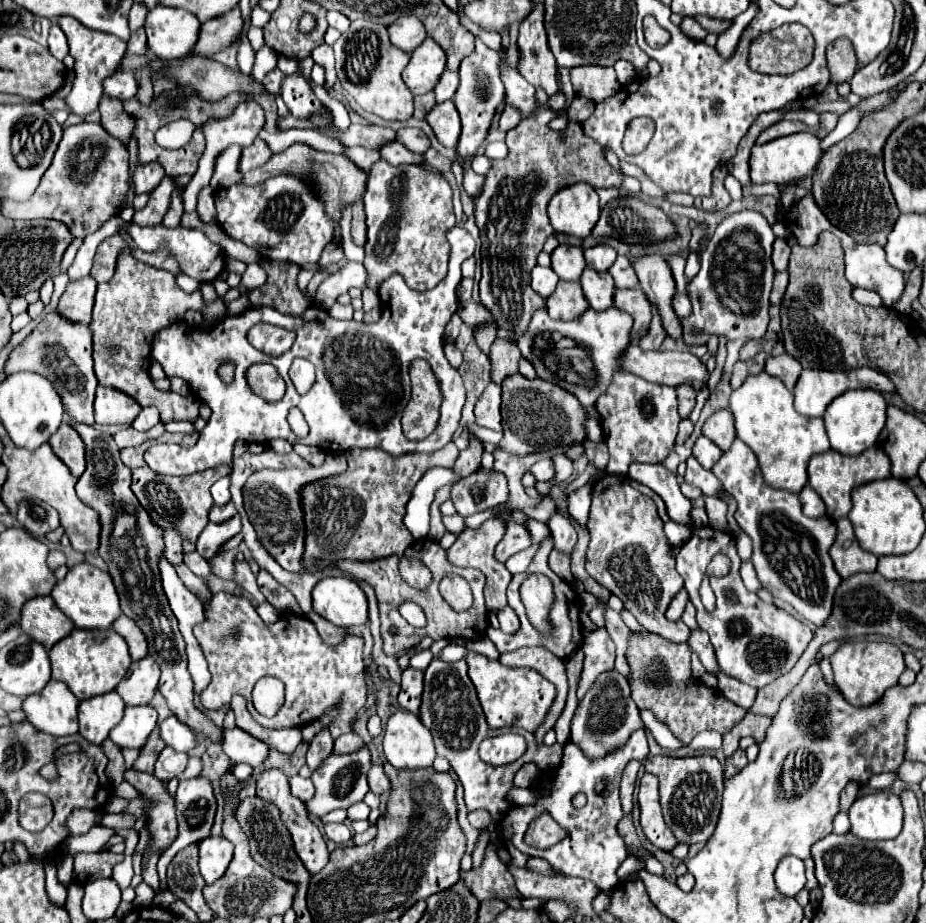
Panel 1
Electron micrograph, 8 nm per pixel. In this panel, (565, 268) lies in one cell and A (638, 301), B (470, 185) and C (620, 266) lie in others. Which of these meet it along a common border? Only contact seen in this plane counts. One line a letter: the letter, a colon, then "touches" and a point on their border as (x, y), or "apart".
A: apart
B: apart
C: apart

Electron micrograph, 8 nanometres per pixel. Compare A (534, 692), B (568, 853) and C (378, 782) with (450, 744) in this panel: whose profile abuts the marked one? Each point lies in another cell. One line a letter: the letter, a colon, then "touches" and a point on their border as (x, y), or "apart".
A: touches (481, 706)
B: touches (560, 758)
C: apart

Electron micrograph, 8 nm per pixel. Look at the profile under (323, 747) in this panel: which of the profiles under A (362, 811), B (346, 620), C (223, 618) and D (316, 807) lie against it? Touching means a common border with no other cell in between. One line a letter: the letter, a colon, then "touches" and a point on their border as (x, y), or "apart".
A: apart
B: apart
C: touches (330, 734)
D: touches (322, 762)

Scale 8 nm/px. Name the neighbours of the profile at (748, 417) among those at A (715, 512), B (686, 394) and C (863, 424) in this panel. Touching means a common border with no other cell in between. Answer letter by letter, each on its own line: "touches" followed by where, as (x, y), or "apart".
A: apart
B: apart
C: touches (825, 432)

